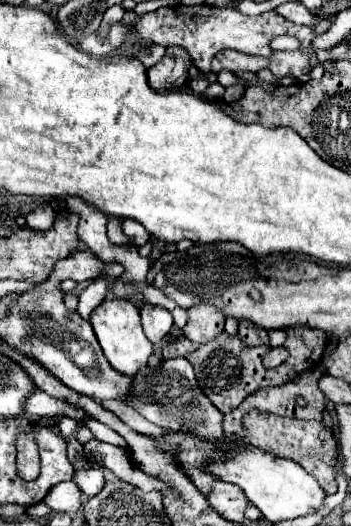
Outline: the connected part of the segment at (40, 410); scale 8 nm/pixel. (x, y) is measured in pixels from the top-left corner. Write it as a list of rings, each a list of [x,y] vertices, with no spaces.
[[[34,390],[26,402],[24,402],[24,410],[22,410],[26,416],[72,416],[74,418],[74,412],[78,412],[78,408],[72,408],[68,404],[64,404],[62,400],[56,400],[48,394],[44,394],[42,390]]]

